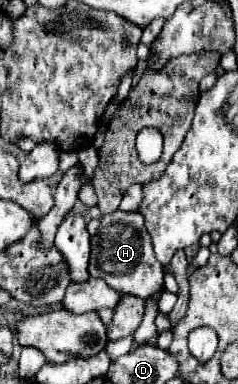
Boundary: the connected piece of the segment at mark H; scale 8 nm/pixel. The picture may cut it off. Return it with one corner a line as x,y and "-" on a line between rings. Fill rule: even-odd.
116,210
108,216
102,216
98,232
92,238
88,272
92,278
102,278
110,288
120,294
148,298
150,294
160,290
160,286
164,284
162,264
154,256
144,218
138,212

